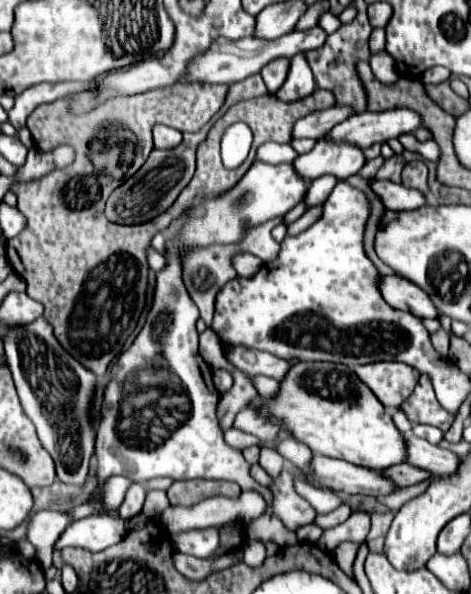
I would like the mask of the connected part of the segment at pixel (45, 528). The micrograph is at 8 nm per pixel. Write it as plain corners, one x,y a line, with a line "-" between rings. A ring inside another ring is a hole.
43,510
35,513
27,527
27,541
35,545
39,563
43,569
51,567
51,555
53,555
53,543
59,539
59,535
69,525
67,514
56,517
56,512

